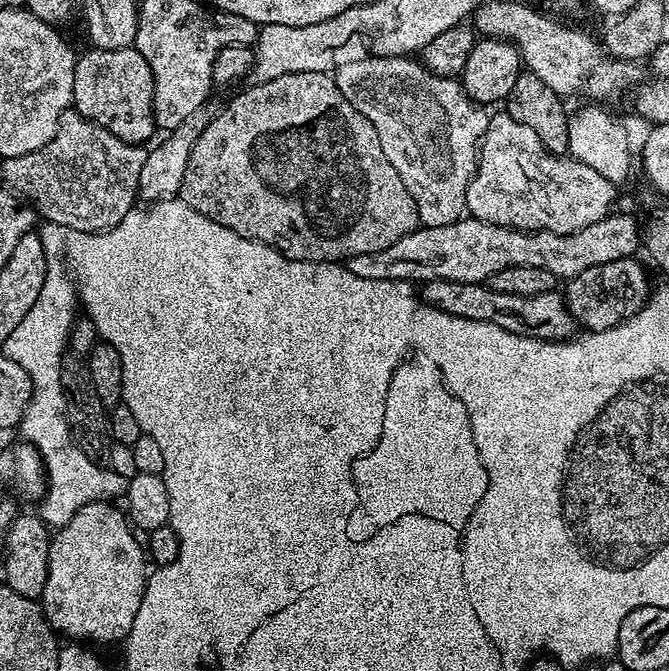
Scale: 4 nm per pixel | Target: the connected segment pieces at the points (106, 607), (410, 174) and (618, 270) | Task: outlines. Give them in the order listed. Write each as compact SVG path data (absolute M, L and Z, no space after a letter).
M106 500L82 506L82 510L78 510L78 514L74 514L74 518L66 522L66 526L55 529L52 536L48 577L38 604L53 633L61 637L69 636L72 639L69 641L72 642L88 642L84 640L97 640L100 644L112 644L115 640L116 643L123 642L130 634L130 626L134 626L138 606L142 606L142 594L144 587L148 585L150 575L150 568L146 563L146 548L141 541L140 544L136 541L137 533L127 515L115 507L117 507L115 503Z
M367 56L362 62L349 62L337 68L334 79L338 90L372 123L386 154L386 162L398 170L402 186L410 190L423 227L446 226L465 215L466 190L476 173L480 145L488 129L489 113L464 93L464 85L451 76L431 72L419 59L407 56Z
M627 256L614 262L602 262L602 266L590 266L590 270L582 270L582 274L563 285L562 295L568 313L579 327L580 324L584 327L581 329L588 332L610 330L642 310L650 295L650 283L647 270L638 261Z

